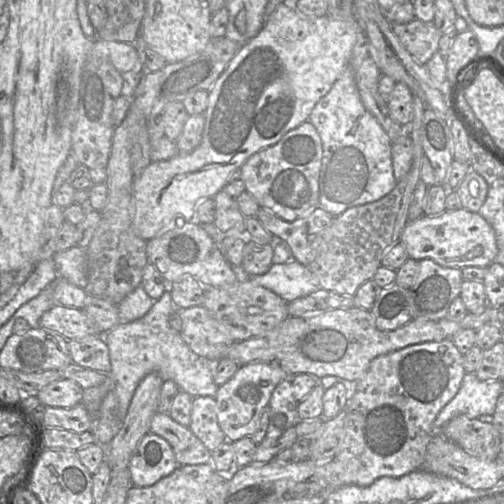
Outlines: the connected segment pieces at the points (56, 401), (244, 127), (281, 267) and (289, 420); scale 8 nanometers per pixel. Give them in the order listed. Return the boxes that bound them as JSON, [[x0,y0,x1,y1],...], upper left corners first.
[[37,379,84,408],[133,3,357,241],[235,261,320,303],[264,379,300,442]]

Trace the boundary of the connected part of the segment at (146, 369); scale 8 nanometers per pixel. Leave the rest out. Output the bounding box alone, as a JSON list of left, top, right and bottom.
[103,290,219,427]

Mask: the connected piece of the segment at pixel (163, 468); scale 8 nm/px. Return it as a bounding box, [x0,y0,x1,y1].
[129,433,177,487]

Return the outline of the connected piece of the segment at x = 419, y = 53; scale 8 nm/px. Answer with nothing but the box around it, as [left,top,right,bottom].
[392,17,442,65]

